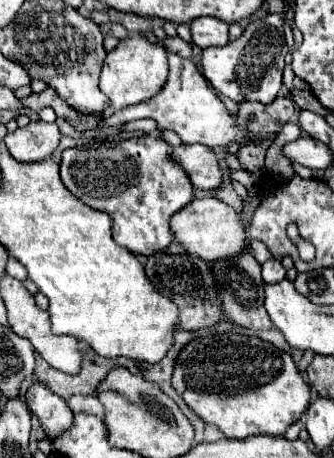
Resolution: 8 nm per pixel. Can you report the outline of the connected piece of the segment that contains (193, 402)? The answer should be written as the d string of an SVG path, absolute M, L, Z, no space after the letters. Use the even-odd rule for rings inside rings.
M208 334L190 340L174 362L172 388L184 398L184 402L206 422L214 424L226 438L248 438L254 434L284 436L286 428L296 422L310 404L310 388L296 370L292 356L276 346L242 334Z

